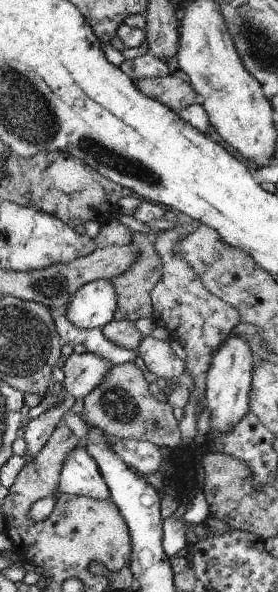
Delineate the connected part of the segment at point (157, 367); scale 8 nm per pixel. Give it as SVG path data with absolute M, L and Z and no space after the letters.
M143 336L137 346L136 356L141 368L152 372L161 384L175 380L184 370L183 360L172 351L169 340Z

